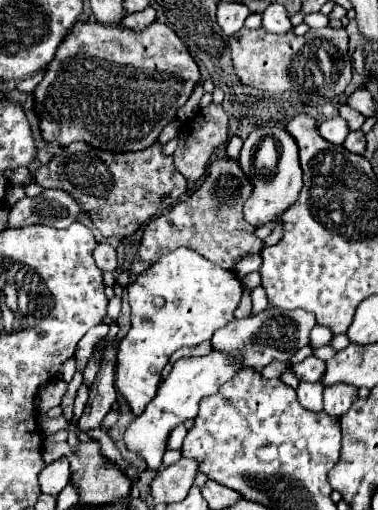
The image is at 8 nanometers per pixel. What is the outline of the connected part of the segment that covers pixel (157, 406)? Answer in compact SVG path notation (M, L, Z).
M210 352L208 356L202 356L202 358L182 358L182 360L178 360L174 364L172 374L160 384L156 398L126 428L126 432L124 432L126 448L136 452L138 456L142 456L148 468L158 470L160 464L162 464L162 454L166 450L166 436L170 436L170 430L174 430L174 426L184 424L188 418L196 418L200 400L204 396L216 394L218 388L226 380L230 380L238 370L240 368L234 364L232 356L230 354L220 354L220 352Z

